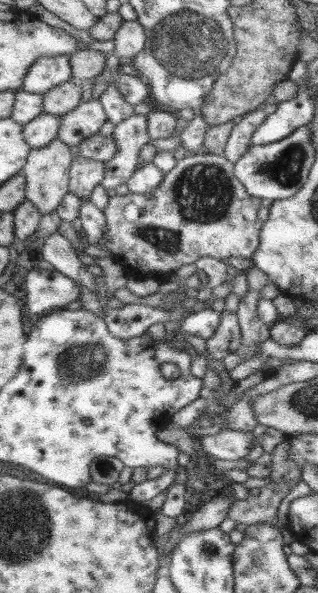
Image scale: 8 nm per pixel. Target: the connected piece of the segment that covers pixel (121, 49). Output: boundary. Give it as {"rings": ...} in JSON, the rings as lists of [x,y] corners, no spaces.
{"rings":[[[124,21],[114,35],[113,53],[120,59],[129,61],[146,46],[146,33],[138,21]]]}

